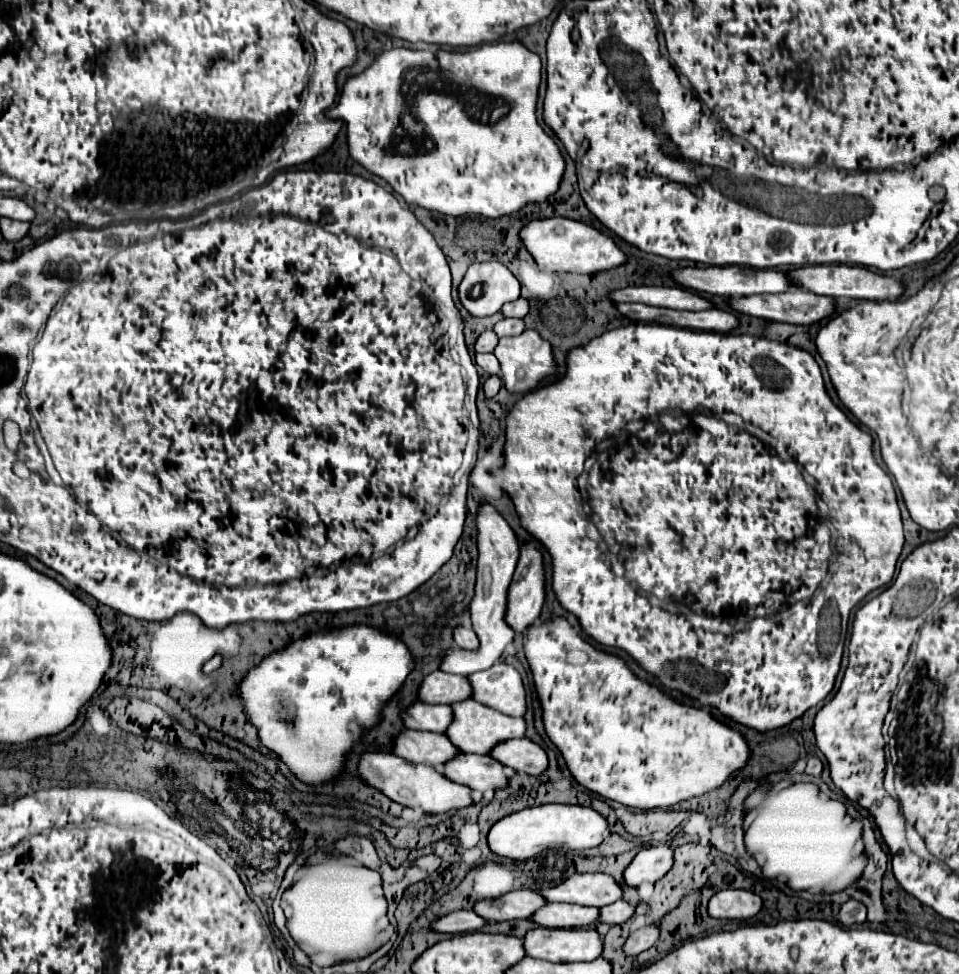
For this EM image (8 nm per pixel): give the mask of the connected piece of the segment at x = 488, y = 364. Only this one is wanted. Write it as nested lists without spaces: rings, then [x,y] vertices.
[[[476,353],[476,363],[478,363],[478,367],[482,367],[490,375],[500,373],[500,363],[492,353]]]

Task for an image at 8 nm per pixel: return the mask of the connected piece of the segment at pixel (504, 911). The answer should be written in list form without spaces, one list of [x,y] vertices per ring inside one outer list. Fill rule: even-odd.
[[[530,889],[510,891],[498,899],[484,899],[474,905],[474,911],[490,923],[510,921],[510,919],[528,919],[540,907],[548,905],[542,895]]]

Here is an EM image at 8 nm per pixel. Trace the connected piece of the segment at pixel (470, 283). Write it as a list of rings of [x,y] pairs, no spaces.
[[[474,263],[468,267],[468,271],[464,275],[464,279],[458,287],[458,295],[470,315],[488,317],[488,315],[498,313],[504,303],[520,297],[520,283],[502,263]]]

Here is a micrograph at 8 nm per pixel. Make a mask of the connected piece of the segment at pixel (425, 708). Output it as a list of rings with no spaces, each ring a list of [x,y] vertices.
[[[418,701],[406,713],[402,713],[402,719],[408,729],[446,733],[446,727],[450,727],[452,713],[454,711],[450,705],[428,705]]]

